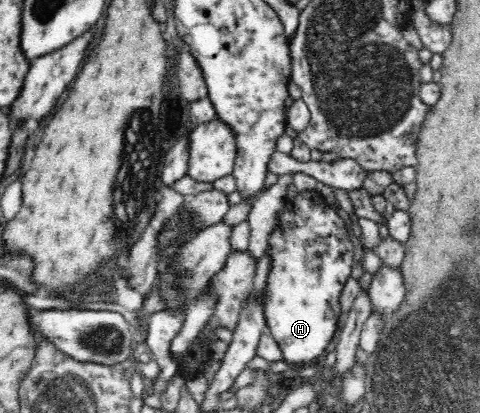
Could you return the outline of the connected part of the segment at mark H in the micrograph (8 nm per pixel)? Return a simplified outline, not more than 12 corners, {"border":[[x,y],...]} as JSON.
{"border":[[315,189],[285,201],[263,313],[284,361],[323,358],[354,266]]}

